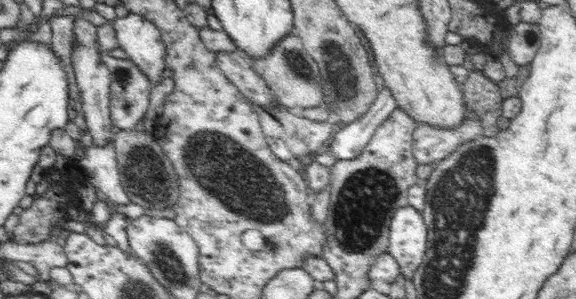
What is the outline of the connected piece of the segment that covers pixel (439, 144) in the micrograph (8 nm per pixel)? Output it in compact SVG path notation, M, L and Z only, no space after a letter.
M469 108L458 127L437 128L419 123L413 132L412 151L417 164L437 163L455 152L464 142L482 136L479 117Z

